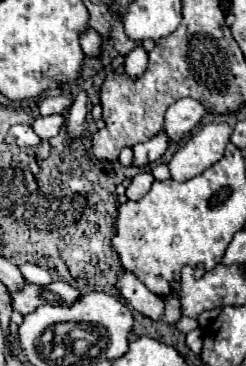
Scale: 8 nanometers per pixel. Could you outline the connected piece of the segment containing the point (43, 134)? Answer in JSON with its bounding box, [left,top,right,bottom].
[30,114,64,138]

